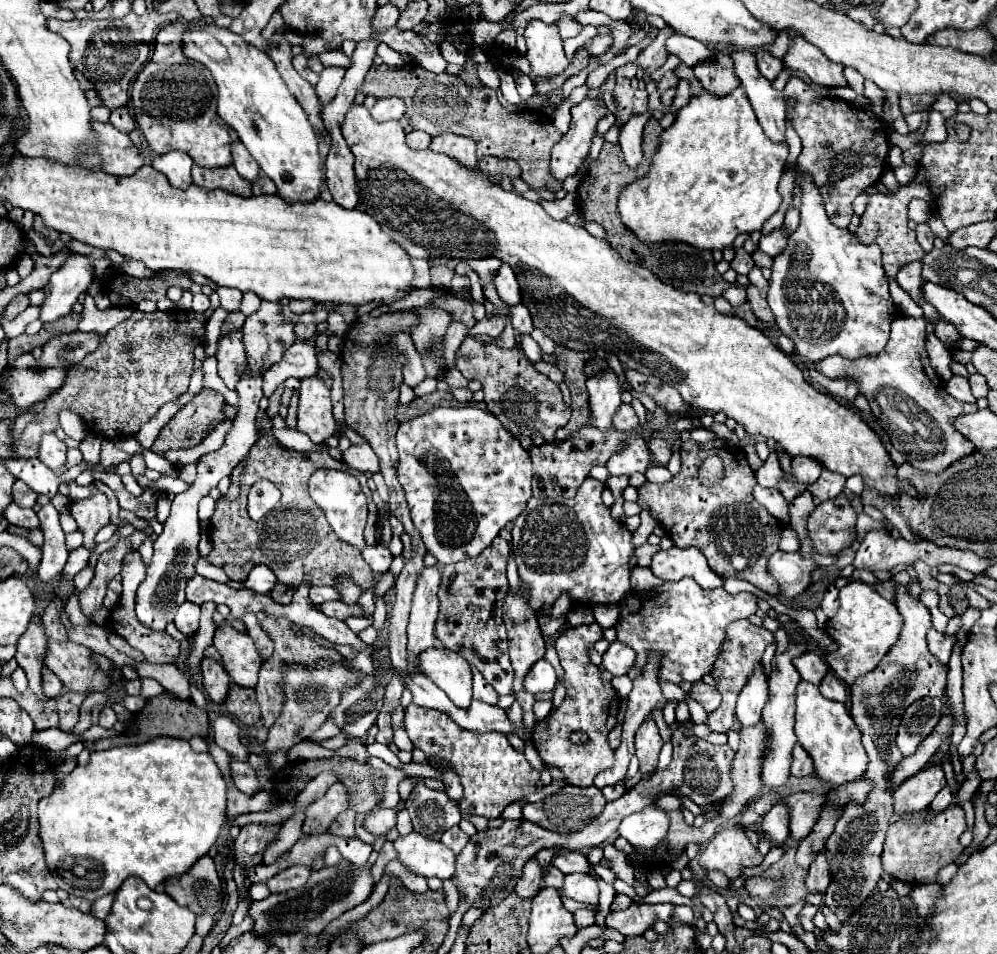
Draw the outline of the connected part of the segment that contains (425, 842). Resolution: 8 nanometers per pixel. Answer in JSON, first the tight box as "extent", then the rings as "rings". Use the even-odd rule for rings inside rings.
{"extent":[395,831,455,879],"rings":[[[413,831],[405,837],[397,837],[395,849],[399,853],[399,861],[405,863],[411,871],[423,877],[453,879],[455,855],[441,841],[423,837],[421,833]]]}

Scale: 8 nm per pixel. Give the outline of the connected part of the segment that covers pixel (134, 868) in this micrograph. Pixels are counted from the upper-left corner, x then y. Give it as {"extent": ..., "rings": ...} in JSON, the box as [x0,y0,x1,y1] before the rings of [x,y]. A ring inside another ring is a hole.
{"extent":[39,737,227,901],"rings":[[[157,737],[157,739],[147,741],[143,745],[123,745],[123,747],[111,747],[107,751],[93,751],[87,765],[77,765],[69,775],[65,775],[61,779],[61,783],[53,789],[53,793],[49,797],[39,801],[39,837],[43,843],[45,857],[47,857],[49,873],[55,877],[59,889],[67,891],[69,895],[83,897],[89,901],[95,901],[107,893],[117,891],[129,875],[137,875],[149,885],[149,889],[157,889],[159,885],[163,885],[163,881],[177,877],[177,875],[183,875],[215,843],[215,839],[217,839],[217,835],[219,835],[219,831],[227,819],[225,817],[225,809],[227,809],[227,797],[225,795],[227,795],[225,779],[223,779],[219,767],[215,765],[213,757],[209,753],[195,753],[191,749],[189,741],[185,741],[185,739]]]}

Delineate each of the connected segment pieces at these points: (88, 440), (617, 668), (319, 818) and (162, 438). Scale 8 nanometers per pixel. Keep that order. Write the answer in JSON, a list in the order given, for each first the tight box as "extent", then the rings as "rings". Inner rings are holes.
[{"extent":[79,433,102,465],"rings":[[[88,433],[79,445],[83,460],[94,465],[99,464],[102,442],[102,437],[95,437],[95,435]]]},{"extent":[603,641,633,675],"rings":[[[613,641],[603,653],[603,667],[613,675],[627,675],[627,671],[633,667],[633,661],[633,649],[621,641]]]},{"extent":[307,783,347,833],"rings":[[[335,783],[321,799],[307,809],[307,833],[325,833],[335,817],[347,809],[347,789]]]},{"extent":[153,391,225,455],"rings":[[[201,391],[195,395],[159,433],[153,443],[153,451],[163,455],[169,449],[189,449],[203,441],[203,435],[209,427],[217,425],[217,419],[223,419],[221,407],[225,399],[215,391]]]}]

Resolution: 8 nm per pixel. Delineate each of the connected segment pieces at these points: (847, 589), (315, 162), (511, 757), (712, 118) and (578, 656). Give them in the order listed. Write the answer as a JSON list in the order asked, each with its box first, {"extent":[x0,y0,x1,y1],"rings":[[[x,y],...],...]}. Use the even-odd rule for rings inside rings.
[{"extent":[825,581,903,685],"rings":[[[859,581],[857,585],[848,583],[842,587],[838,596],[841,607],[837,615],[827,621],[825,631],[831,639],[839,641],[841,647],[827,655],[827,663],[839,679],[843,679],[847,685],[853,685],[859,675],[873,671],[885,653],[897,643],[899,631],[903,627],[903,617],[895,603],[883,599],[871,585]]]},{"extent":[181,23,323,201],"rings":[[[215,23],[187,25],[181,37],[185,57],[203,63],[217,83],[217,113],[231,125],[263,173],[277,185],[277,195],[287,201],[315,201],[323,189],[323,167],[317,151],[317,135],[281,81],[267,53]]]},{"extent":[405,705,539,819],"rings":[[[409,705],[405,711],[405,727],[407,735],[415,747],[419,747],[425,755],[437,755],[443,761],[453,765],[453,771],[459,773],[461,785],[465,789],[465,799],[459,801],[461,813],[465,815],[481,815],[485,819],[501,817],[503,809],[509,803],[521,801],[525,795],[537,789],[539,771],[535,771],[523,753],[517,753],[503,733],[473,733],[461,729],[449,715]]]},{"extent":[617,87,789,251],"rings":[[[741,87],[731,91],[727,97],[713,97],[705,91],[701,97],[693,97],[689,105],[677,113],[675,123],[659,135],[659,141],[649,173],[625,187],[617,199],[623,225],[645,245],[681,241],[695,249],[723,251],[733,247],[739,233],[761,229],[763,221],[779,209],[781,195],[777,193],[777,183],[783,175],[789,147],[787,143],[773,143],[765,137]]]},{"extent":[531,623,619,787],"rings":[[[593,623],[583,627],[569,627],[561,631],[561,635],[555,639],[559,661],[565,671],[563,681],[567,687],[567,697],[543,721],[537,721],[531,731],[531,741],[543,763],[547,767],[561,769],[563,775],[569,779],[569,783],[577,787],[593,785],[595,775],[613,765],[613,749],[609,749],[607,745],[607,733],[617,723],[615,717],[619,711],[619,695],[611,683],[601,679],[601,671],[597,669],[597,665],[589,661],[587,655],[587,647],[593,641],[599,641],[601,637],[603,637],[603,629],[597,623]],[[577,729],[589,735],[587,745],[577,747],[569,741],[569,735]]]}]

